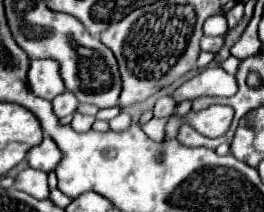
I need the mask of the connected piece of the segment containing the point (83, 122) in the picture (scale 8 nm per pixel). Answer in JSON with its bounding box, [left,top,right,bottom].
[72,113,94,133]

